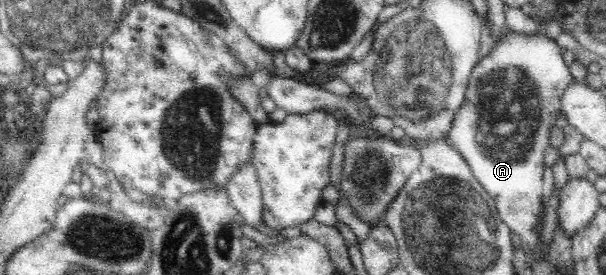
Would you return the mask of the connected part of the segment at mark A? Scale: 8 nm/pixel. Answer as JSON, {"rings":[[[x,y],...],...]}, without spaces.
{"rings":[[[509,30],[505,38],[499,40],[499,44],[493,48],[493,52],[475,64],[464,102],[459,107],[459,112],[455,114],[451,130],[444,138],[447,146],[461,155],[471,169],[472,175],[496,202],[500,221],[520,238],[520,249],[527,256],[535,256],[535,252],[541,248],[543,238],[541,230],[545,202],[541,192],[546,164],[542,152],[550,145],[549,133],[560,117],[560,92],[569,82],[573,82],[560,49],[555,41],[544,35],[528,36]]]}

